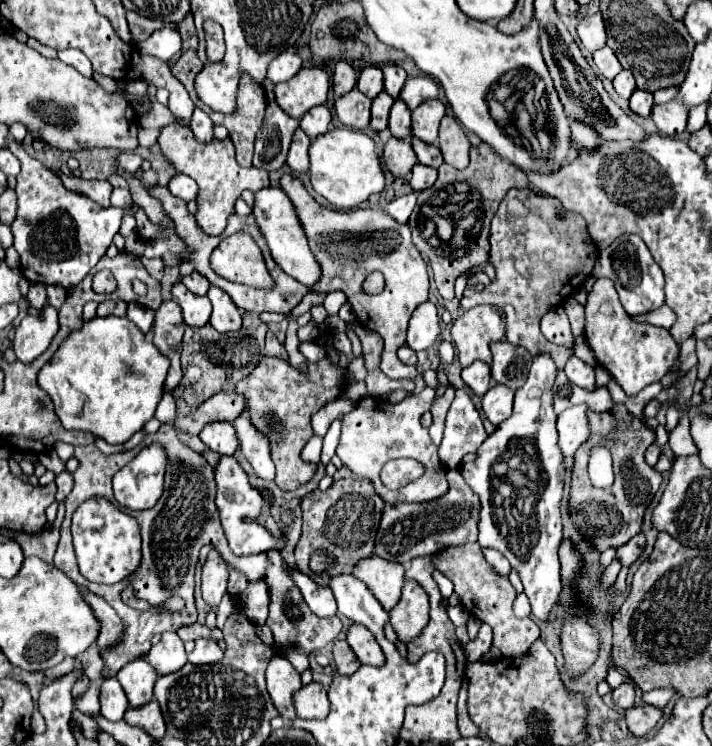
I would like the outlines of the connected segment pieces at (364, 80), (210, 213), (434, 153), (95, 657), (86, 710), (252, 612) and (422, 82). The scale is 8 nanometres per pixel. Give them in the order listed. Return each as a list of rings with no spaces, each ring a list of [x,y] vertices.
[[[368,65],[360,71],[358,77],[358,89],[368,97],[374,99],[382,89],[384,89],[384,81],[382,81],[382,69],[376,65]]]
[[[166,125],[160,131],[158,145],[162,149],[162,155],[170,161],[170,165],[184,173],[190,175],[198,183],[198,195],[196,195],[196,223],[206,235],[220,235],[226,227],[228,215],[234,213],[234,201],[240,197],[244,189],[258,191],[262,187],[268,187],[268,171],[260,171],[256,167],[240,167],[234,159],[234,145],[230,139],[224,141],[212,141],[208,145],[196,143],[192,137],[190,127],[180,127],[180,125]]]
[[[412,137],[412,147],[414,147],[414,153],[418,157],[418,163],[434,167],[434,169],[438,169],[442,165],[442,153],[440,153],[438,145],[428,145],[428,143]]]
[[[93,643],[84,653],[78,655],[80,667],[82,667],[82,675],[85,675],[92,681],[92,679],[100,679],[100,663],[99,648],[96,643]]]
[[[100,679],[100,683],[96,683],[96,687],[90,687],[90,689],[82,695],[82,699],[80,699],[78,705],[76,705],[76,700],[74,702],[74,707],[78,707],[78,711],[82,711],[82,713],[88,715],[88,717],[98,717],[98,715],[100,715],[100,703],[98,703],[100,685],[102,685],[102,679]]]
[[[264,579],[260,581],[252,581],[248,583],[246,591],[242,593],[242,603],[244,603],[244,611],[248,611],[248,617],[254,623],[264,623],[268,617],[268,605],[270,605],[270,591],[268,591],[268,583]]]
[[[410,77],[404,89],[400,91],[400,99],[410,109],[416,109],[420,103],[428,99],[436,99],[436,97],[438,97],[438,85],[430,77]]]

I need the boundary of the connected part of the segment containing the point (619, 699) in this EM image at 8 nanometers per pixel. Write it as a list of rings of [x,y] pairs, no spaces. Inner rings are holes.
[[[622,683],[620,687],[616,687],[612,691],[612,697],[614,697],[618,707],[622,707],[622,709],[632,707],[634,705],[634,687],[630,683]]]

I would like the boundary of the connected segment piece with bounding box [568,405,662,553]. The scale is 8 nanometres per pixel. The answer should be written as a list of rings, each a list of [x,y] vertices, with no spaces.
[[[614,405],[612,409],[604,411],[604,413],[594,413],[594,411],[588,411],[588,427],[590,427],[590,437],[592,437],[592,447],[606,447],[610,453],[612,453],[612,465],[614,465],[614,483],[606,489],[598,489],[590,483],[588,479],[588,449],[584,449],[582,453],[586,453],[586,457],[582,459],[576,459],[574,465],[572,465],[572,477],[570,477],[570,515],[574,519],[574,525],[576,529],[580,531],[580,535],[584,535],[584,539],[592,541],[592,547],[602,553],[610,547],[620,547],[624,545],[626,541],[630,541],[634,535],[640,533],[640,525],[642,525],[642,517],[644,517],[644,511],[646,507],[650,505],[654,493],[660,489],[662,485],[662,475],[660,471],[656,471],[656,467],[650,467],[646,461],[644,461],[644,451],[652,445],[654,441],[654,431],[650,431],[648,427],[634,427],[634,415],[626,409],[626,405]]]

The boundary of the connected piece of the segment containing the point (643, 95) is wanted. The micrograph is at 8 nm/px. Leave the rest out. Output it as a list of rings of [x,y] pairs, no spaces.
[[[636,89],[630,97],[630,111],[640,117],[648,117],[652,111],[652,93]]]

